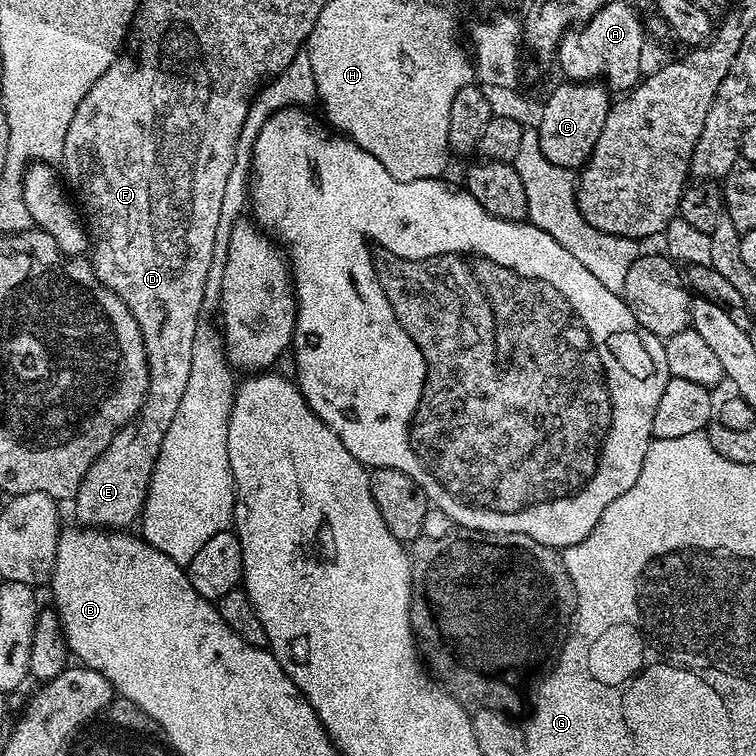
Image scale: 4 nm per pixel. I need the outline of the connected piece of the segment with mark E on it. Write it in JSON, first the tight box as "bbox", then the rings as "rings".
{"bbox":[74,328,196,530],"rings":[[[140,328],[144,339],[144,349],[148,359],[148,397],[140,413],[125,426],[116,431],[116,436],[106,446],[106,450],[93,462],[82,486],[76,491],[74,505],[76,516],[81,525],[101,530],[124,530],[127,524],[141,519],[144,504],[148,501],[148,485],[152,483],[152,472],[156,469],[156,459],[160,457],[162,438],[166,438],[166,430],[170,430],[170,422],[174,422],[174,414],[178,414],[178,402],[182,402],[182,393],[186,390],[186,382],[190,378],[190,361],[194,355],[196,335],[192,328]]]}

